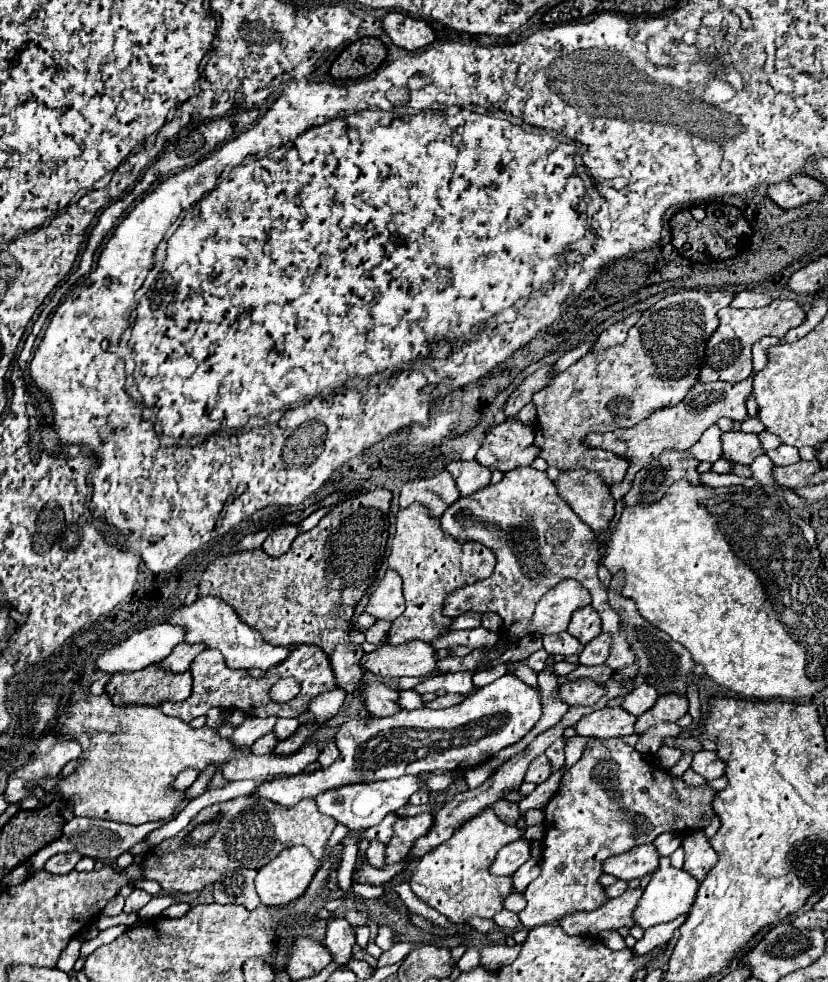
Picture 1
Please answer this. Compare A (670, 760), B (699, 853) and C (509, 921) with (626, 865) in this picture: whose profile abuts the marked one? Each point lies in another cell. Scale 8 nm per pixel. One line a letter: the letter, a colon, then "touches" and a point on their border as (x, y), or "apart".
A: apart
B: apart
C: apart

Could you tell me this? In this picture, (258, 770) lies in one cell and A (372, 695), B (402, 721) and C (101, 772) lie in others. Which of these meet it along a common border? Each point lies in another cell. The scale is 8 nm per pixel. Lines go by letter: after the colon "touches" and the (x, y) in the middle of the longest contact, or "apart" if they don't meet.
A: apart
B: touches (286, 774)
C: touches (228, 760)

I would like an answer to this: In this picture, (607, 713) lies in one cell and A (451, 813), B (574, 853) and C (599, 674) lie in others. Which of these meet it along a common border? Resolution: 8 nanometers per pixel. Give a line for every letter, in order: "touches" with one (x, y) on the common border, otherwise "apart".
A: touches (588, 713)
B: touches (607, 738)
C: apart

